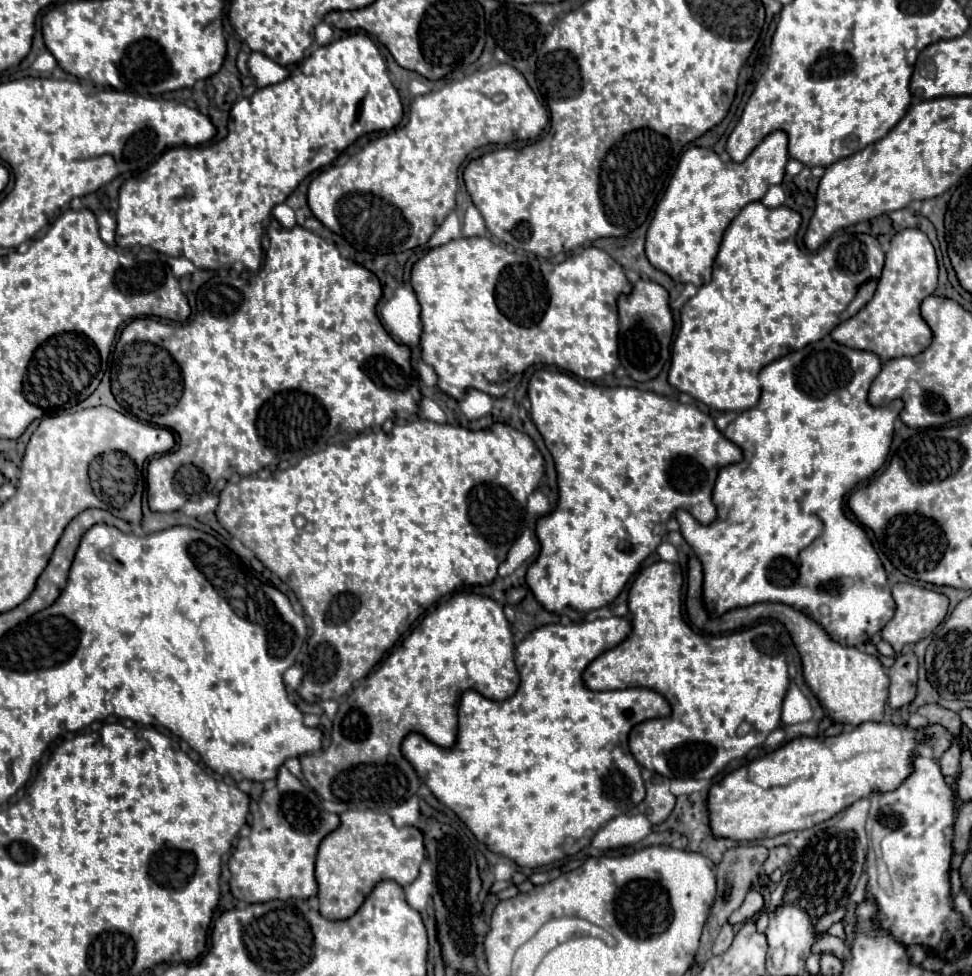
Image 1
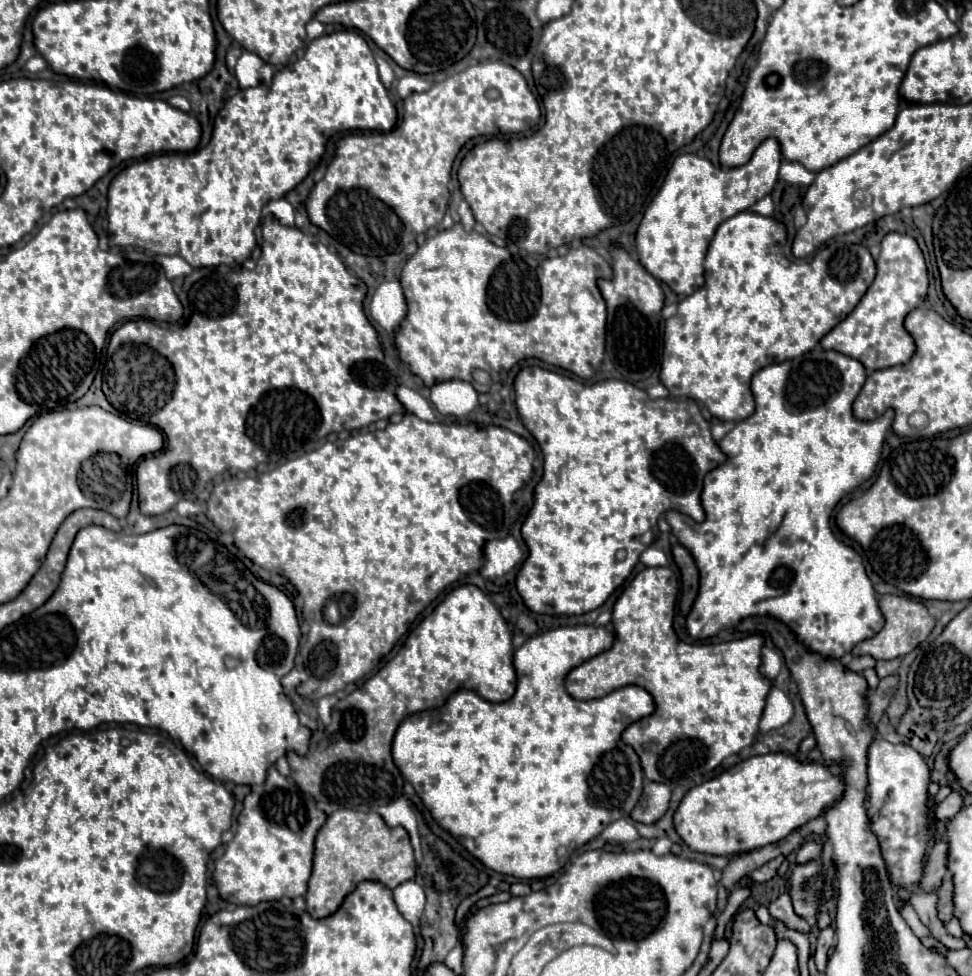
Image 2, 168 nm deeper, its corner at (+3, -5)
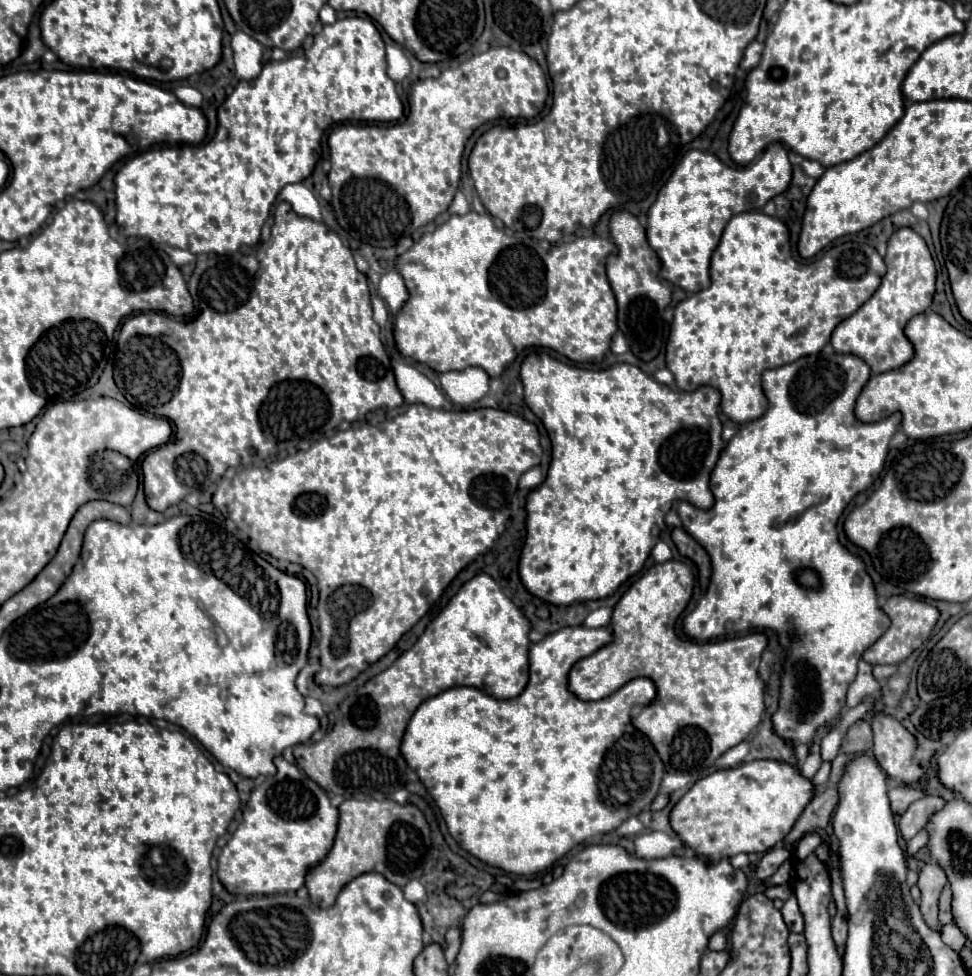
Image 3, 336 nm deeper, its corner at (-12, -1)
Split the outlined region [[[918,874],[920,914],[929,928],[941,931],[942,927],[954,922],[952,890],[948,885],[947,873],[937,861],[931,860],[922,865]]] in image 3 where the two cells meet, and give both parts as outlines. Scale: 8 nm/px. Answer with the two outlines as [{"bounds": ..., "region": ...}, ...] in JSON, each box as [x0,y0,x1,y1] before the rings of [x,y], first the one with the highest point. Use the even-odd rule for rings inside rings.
[{"bounds":[918,860,948,931],"region":[[[931,860],[923,864],[918,872],[920,888],[920,914],[929,928],[935,931],[942,930],[939,922],[939,897],[943,888],[948,885],[947,873],[937,861]]]},{"bounds":[938,885,954,927],"region":[[[946,885],[940,894],[938,918],[942,927],[954,922],[952,914],[952,890],[950,885]]]}]

